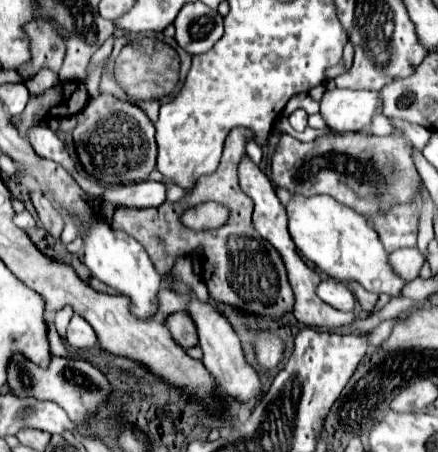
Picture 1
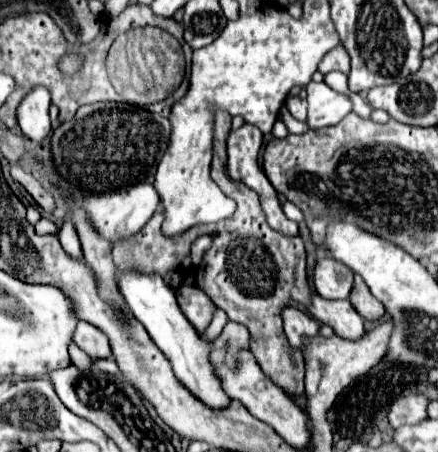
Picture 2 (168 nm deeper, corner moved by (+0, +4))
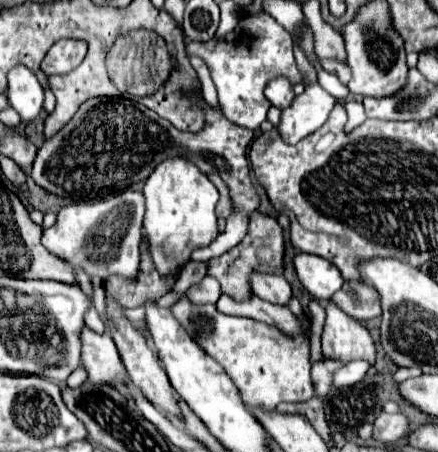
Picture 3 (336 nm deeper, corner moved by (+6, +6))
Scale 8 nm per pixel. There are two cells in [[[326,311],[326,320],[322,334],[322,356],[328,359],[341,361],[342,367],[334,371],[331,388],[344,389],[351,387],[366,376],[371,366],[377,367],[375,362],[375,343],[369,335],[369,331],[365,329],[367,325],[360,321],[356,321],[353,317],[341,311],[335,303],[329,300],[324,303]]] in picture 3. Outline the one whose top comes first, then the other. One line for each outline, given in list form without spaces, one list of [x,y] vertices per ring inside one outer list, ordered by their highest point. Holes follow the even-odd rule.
[[[330,300],[324,303],[324,308],[326,320],[322,334],[322,356],[344,364],[362,361],[377,367],[375,343],[365,329],[367,325],[341,311]]]
[[[362,361],[343,363],[340,369],[334,371],[331,388],[344,389],[361,382],[371,366],[369,362]]]

